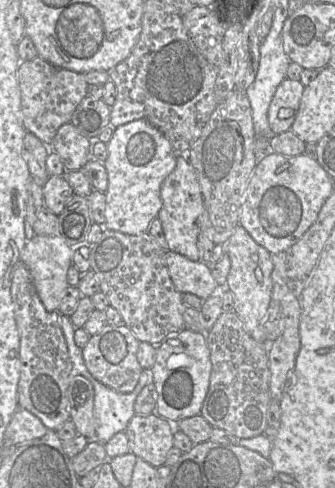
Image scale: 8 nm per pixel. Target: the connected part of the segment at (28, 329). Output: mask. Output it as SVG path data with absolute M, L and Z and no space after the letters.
M18 262L11 278L11 298L20 339L20 374L17 388L17 407L38 417L53 431L70 420L67 388L76 375L68 347L59 323L59 312L48 311L41 302L28 268Z

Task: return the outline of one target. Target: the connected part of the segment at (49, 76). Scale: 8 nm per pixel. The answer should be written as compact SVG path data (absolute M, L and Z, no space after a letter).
M37 56L29 61L21 61L17 79L24 128L36 135L44 144L50 145L57 130L70 122L73 112L87 95L89 85L84 73L56 67Z

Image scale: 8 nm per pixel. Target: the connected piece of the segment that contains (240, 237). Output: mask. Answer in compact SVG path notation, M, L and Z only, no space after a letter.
M240 225L225 244L231 267L227 276L226 287L233 294L234 312L241 319L246 332L259 343L266 343L263 333L263 319L271 303L273 271L272 254L259 245Z

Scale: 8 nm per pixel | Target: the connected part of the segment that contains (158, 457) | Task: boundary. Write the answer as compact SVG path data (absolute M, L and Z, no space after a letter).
M156 413L135 414L124 432L128 438L130 453L155 468L164 465L169 451L174 447L174 424Z

